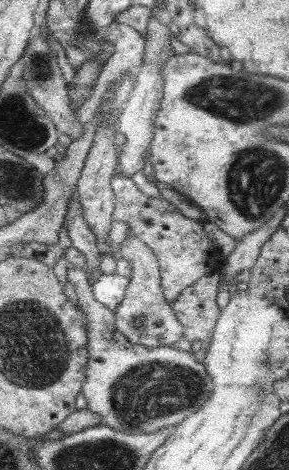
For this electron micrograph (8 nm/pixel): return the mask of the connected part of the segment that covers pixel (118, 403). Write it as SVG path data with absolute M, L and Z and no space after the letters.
M68 270L67 281L74 285L78 305L89 319L89 366L86 370L88 379L83 388L83 395L87 400L87 408L102 416L102 425L113 427L116 431L139 430L157 433L165 427L180 425L187 417L202 409L212 392L212 379L203 363L196 361L193 350L184 351L170 346L150 349L143 345L132 345L132 342L115 327L115 312L94 299L88 275L84 270Z

